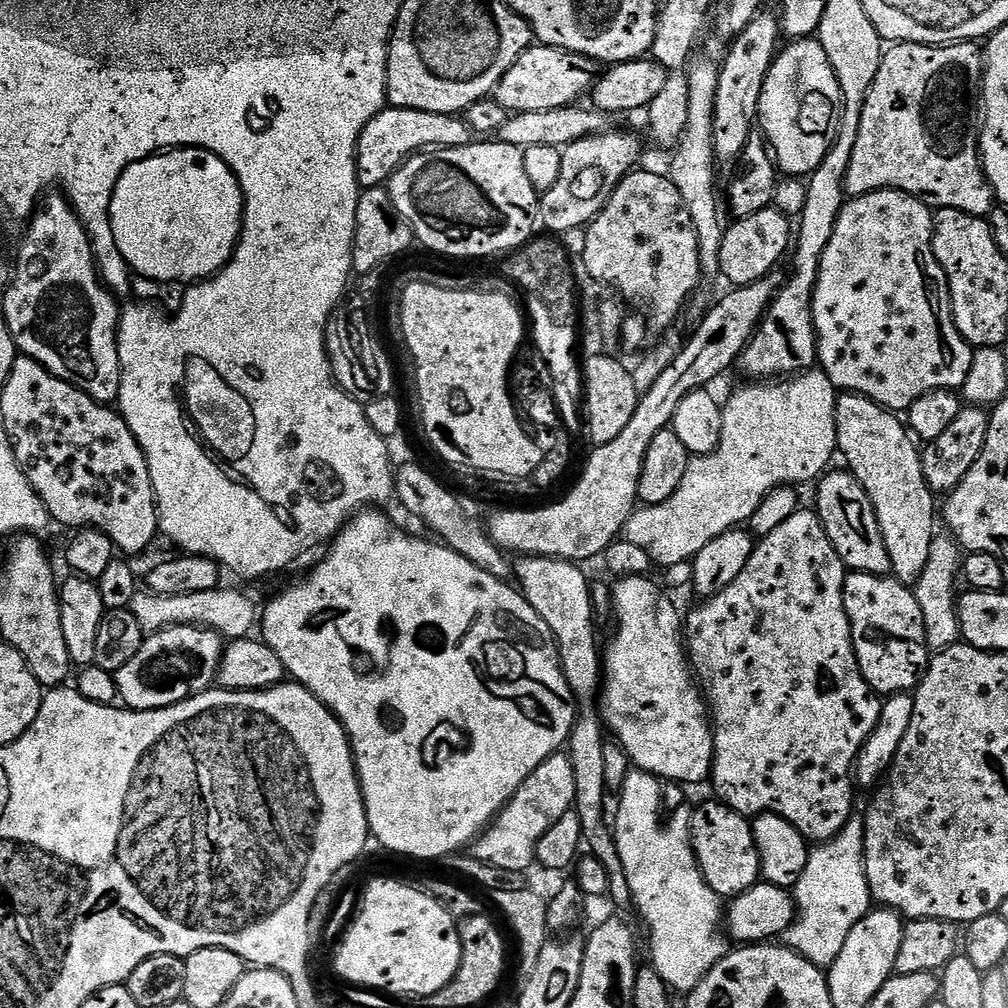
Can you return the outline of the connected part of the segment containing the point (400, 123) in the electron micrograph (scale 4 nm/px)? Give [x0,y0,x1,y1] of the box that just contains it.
[356,106,474,189]

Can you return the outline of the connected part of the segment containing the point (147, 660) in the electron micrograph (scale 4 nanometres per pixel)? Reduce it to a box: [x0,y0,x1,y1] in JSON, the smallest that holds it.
[114,624,225,712]

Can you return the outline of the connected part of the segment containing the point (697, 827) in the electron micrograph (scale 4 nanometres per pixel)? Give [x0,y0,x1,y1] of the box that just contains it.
[692,798,761,898]

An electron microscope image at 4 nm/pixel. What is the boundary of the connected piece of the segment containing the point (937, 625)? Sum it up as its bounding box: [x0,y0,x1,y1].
[914,534,962,653]

